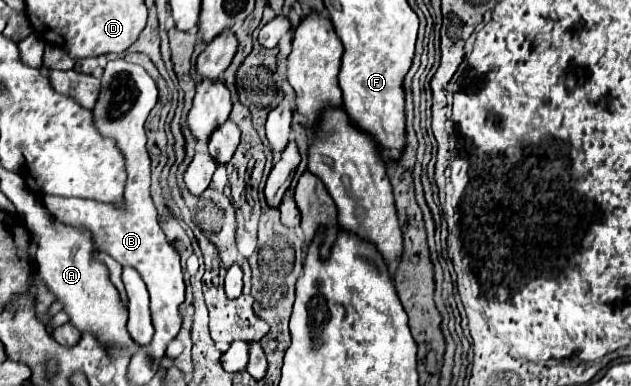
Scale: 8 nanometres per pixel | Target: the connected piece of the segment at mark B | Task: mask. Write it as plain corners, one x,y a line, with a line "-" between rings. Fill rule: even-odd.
109,60
101,76
101,94
93,108
93,122
101,136
115,140
117,148
125,158
127,182
123,192
123,204
115,206
97,200
63,196
43,196
43,204
59,222
91,232
93,246
97,250
107,252
121,266
131,266
141,274
151,296
151,318
155,326
155,336
147,344
147,354
155,356
155,360
161,360
165,356
167,344
177,336
181,328
179,304
185,300
185,282
179,264
179,254
167,242
157,222
157,210
149,194
151,158
149,152
145,154
145,120
157,104
157,96
157,84
143,66
131,64
127,60

